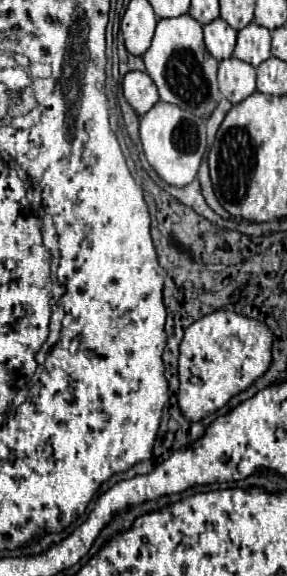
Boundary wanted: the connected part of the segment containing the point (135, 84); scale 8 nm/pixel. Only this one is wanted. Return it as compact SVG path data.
M128 71L122 81L122 89L126 101L134 107L138 115L144 115L154 103L160 101L154 81L150 81L144 71Z

